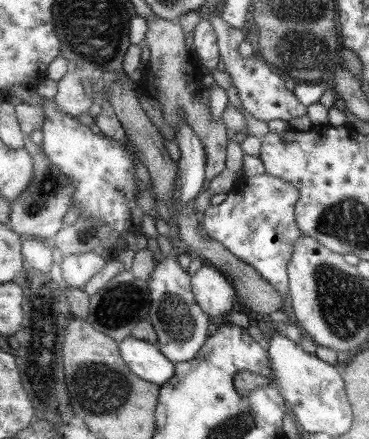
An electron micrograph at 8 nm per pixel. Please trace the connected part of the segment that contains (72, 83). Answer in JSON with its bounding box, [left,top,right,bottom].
[53,69,92,116]

